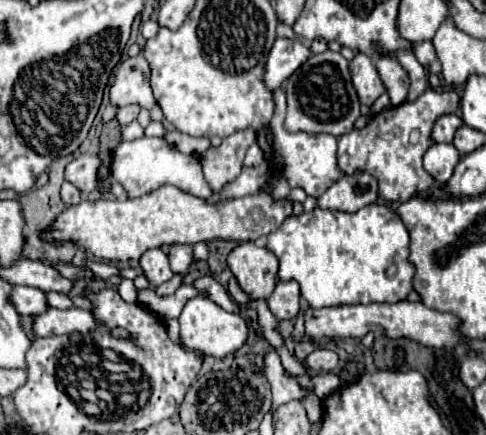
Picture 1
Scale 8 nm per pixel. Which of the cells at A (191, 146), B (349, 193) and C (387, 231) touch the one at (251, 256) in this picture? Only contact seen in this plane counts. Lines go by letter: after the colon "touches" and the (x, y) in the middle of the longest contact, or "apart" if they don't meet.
A: apart
B: apart
C: touches (275, 257)

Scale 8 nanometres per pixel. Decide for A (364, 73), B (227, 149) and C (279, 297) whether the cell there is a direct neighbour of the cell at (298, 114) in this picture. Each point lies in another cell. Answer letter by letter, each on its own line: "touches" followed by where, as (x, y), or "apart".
A: touches (353, 84)
B: apart
C: apart

